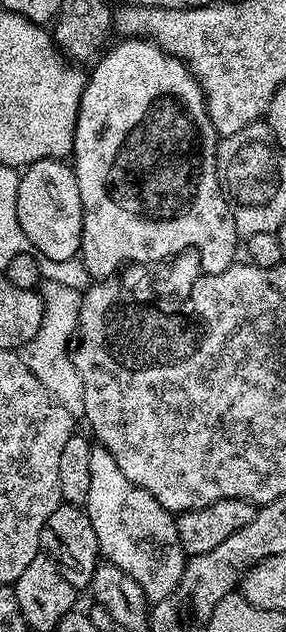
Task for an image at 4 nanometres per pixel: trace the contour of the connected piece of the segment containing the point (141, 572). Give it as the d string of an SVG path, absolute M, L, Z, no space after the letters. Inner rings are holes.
M98 445L92 446L89 457L89 497L85 510L89 521L93 521L93 533L97 533L102 558L125 569L125 573L129 573L129 577L133 577L133 581L141 585L148 603L154 605L157 601L169 597L173 589L177 589L177 581L181 581L181 573L183 566L187 564L188 556L181 545L181 537L177 537L175 515L164 509L157 497L133 485L133 481L129 481L129 477L121 473L117 461L113 461L113 453Z

